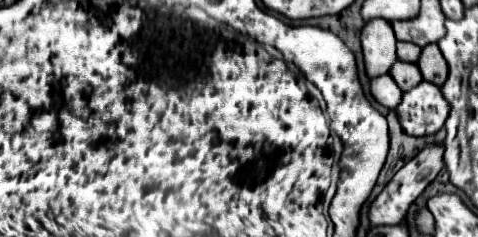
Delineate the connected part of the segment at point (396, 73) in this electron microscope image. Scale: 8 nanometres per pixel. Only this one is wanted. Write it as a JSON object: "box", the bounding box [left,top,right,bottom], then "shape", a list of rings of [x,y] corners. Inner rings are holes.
{"box":[391,60,423,92],"shape":[[[401,60],[395,62],[395,66],[391,68],[391,76],[403,92],[415,88],[423,80],[417,64],[407,64],[407,62],[401,62]]]}

